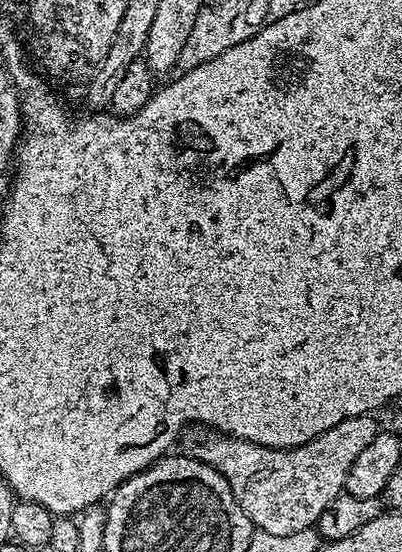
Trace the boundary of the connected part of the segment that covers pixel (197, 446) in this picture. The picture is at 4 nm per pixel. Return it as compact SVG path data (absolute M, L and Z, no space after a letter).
M366 415L343 419L343 423L335 423L331 431L323 431L315 439L294 449L263 447L259 443L228 437L208 427L186 428L179 445L185 448L182 450L188 456L215 467L215 471L227 479L239 507L243 507L254 530L291 536L297 531L314 528L319 515L323 515L335 498L345 492L351 463L355 463L356 457L379 432L375 418Z

